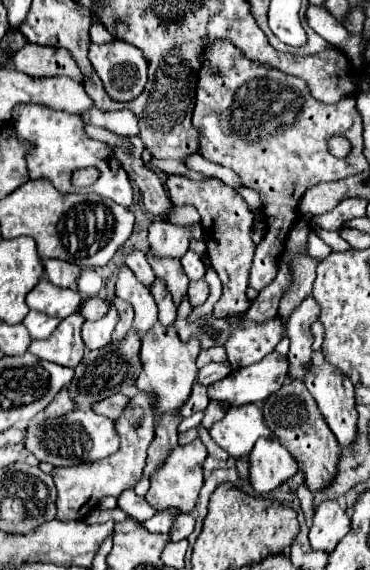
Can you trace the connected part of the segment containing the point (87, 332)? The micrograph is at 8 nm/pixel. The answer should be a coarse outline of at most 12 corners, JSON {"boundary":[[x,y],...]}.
{"boundary":[[110,307],[98,321],[84,321],[82,339],[88,349],[110,343],[118,313]]}

